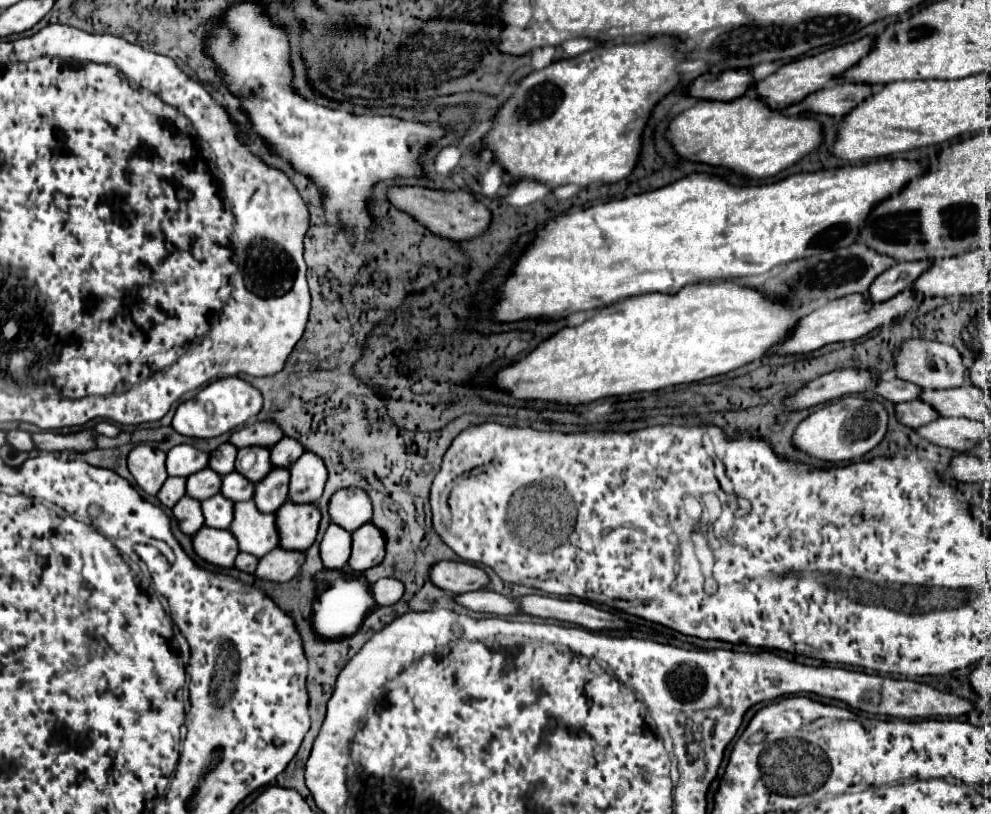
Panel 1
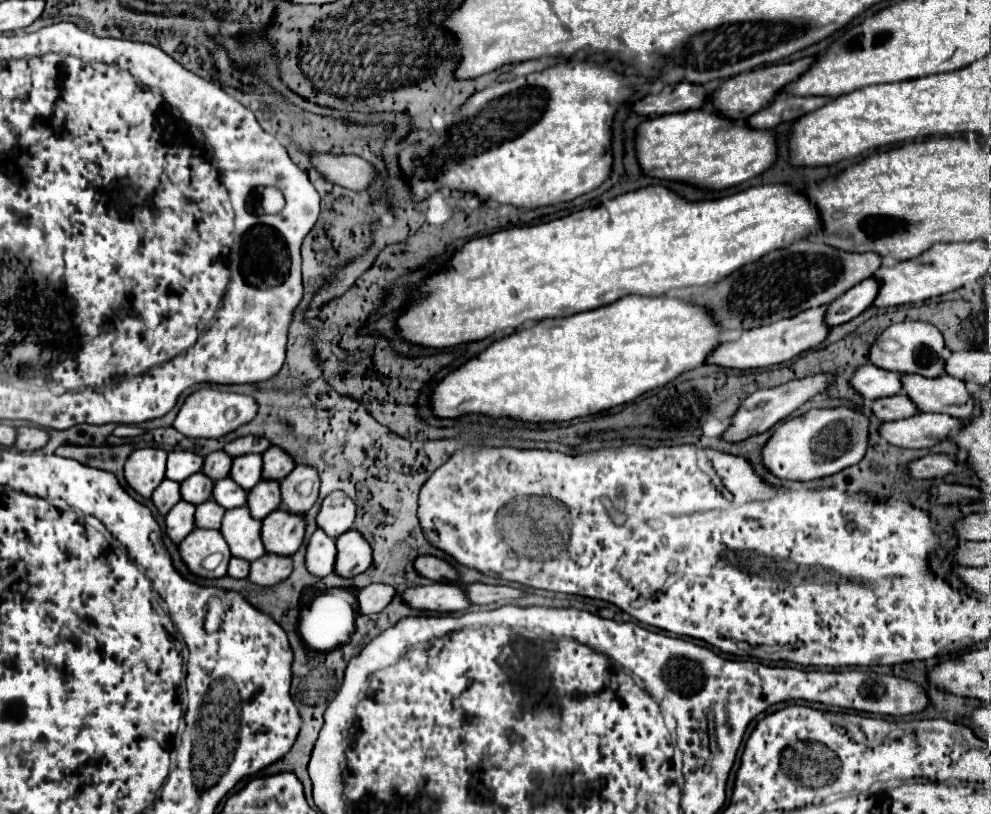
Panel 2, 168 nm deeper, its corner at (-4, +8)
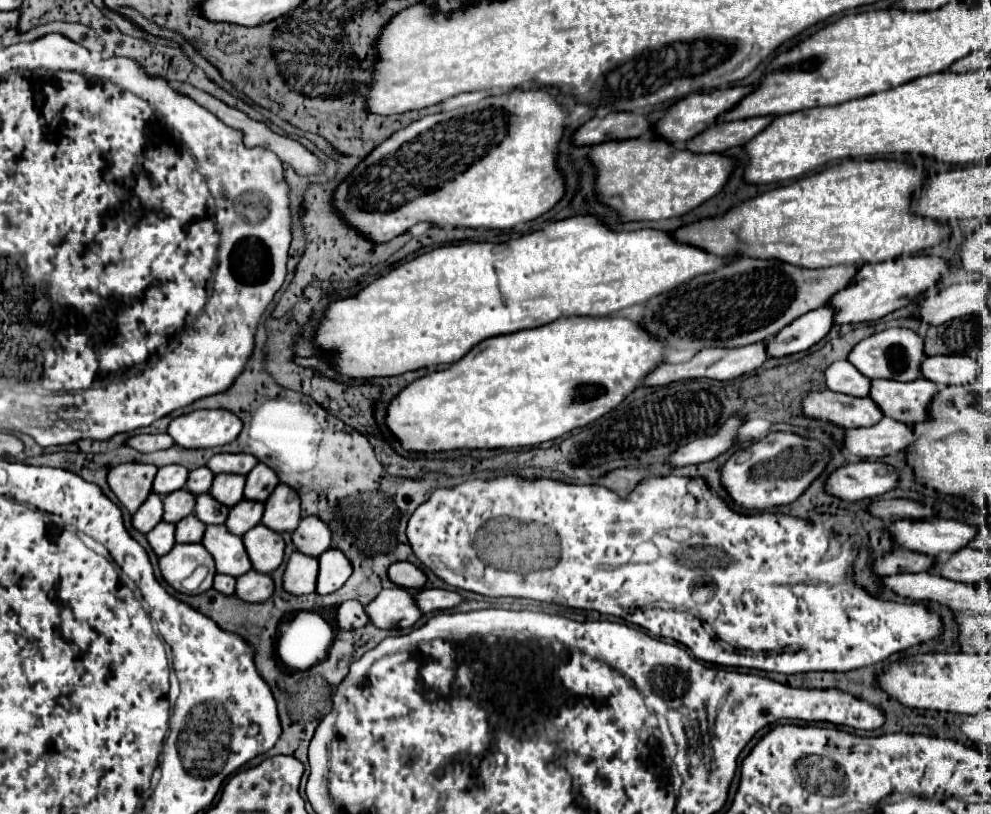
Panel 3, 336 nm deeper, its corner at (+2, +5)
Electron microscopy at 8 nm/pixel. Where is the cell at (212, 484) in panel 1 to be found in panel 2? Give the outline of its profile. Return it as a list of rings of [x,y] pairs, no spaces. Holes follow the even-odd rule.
[[[195,472],[193,476],[189,476],[187,480],[181,482],[181,498],[197,506],[211,498],[213,486],[215,486],[215,482],[211,478],[207,478],[203,472]]]

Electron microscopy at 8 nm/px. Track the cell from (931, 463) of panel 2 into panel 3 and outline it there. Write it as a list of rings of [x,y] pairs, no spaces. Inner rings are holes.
[[[849,463],[827,477],[827,493],[841,501],[863,501],[891,491],[897,485],[897,473],[885,463]]]

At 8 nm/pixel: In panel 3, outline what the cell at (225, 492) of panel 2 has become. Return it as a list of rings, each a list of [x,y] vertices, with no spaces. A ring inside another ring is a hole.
[[[209,493],[199,495],[195,503],[195,517],[205,525],[221,525],[225,523],[225,515],[229,515],[227,507],[221,507]]]

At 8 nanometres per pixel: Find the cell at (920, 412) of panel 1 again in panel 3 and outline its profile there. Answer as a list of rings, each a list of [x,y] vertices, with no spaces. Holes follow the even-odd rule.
[[[829,389],[809,391],[801,401],[801,411],[805,417],[829,421],[843,429],[869,427],[883,417],[879,407],[869,397],[857,399]]]

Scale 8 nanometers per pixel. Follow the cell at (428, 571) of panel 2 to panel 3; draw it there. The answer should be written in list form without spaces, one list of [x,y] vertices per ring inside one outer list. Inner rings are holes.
[[[407,561],[393,563],[387,571],[387,577],[391,583],[395,583],[397,587],[403,587],[403,589],[421,589],[425,585],[423,571]]]

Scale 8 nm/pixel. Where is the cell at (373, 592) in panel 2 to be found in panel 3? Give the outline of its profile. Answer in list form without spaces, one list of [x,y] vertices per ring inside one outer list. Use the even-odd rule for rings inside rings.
[[[345,601],[335,611],[335,627],[339,631],[351,631],[367,625],[369,619],[365,619],[365,609],[357,601]]]

